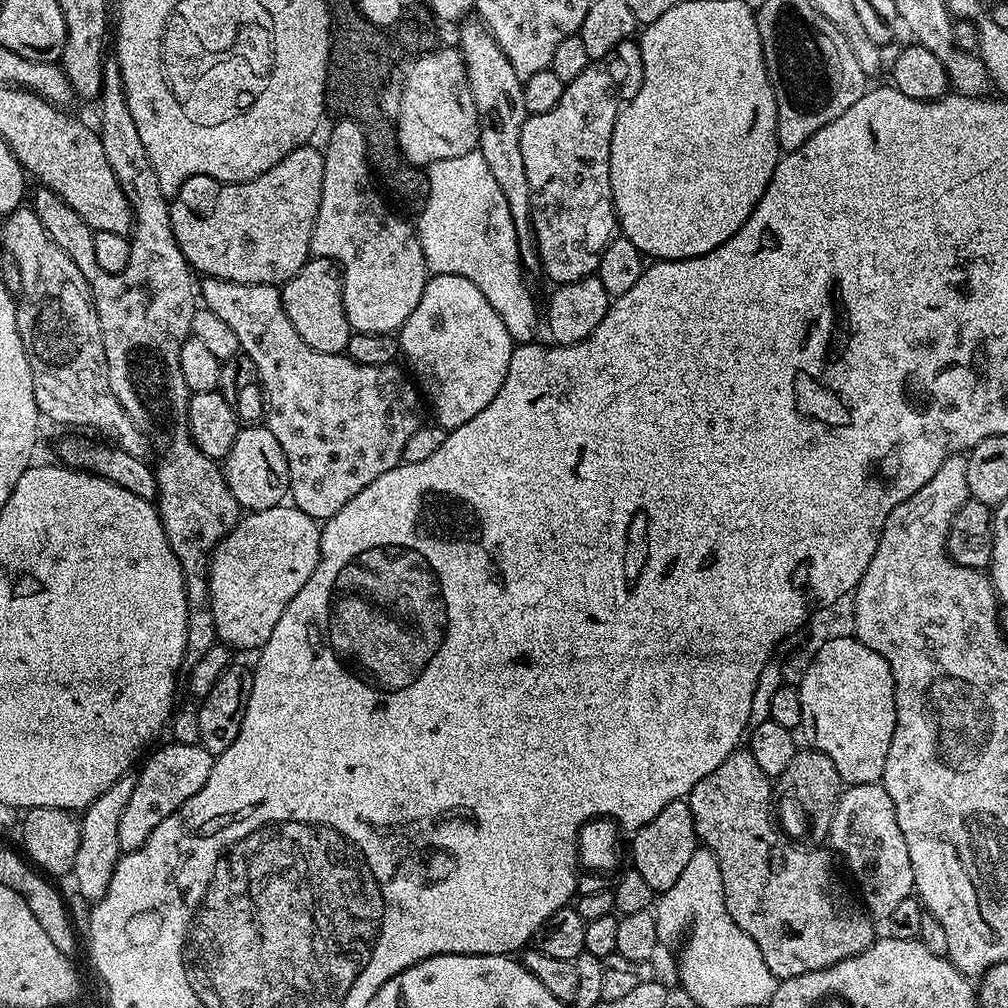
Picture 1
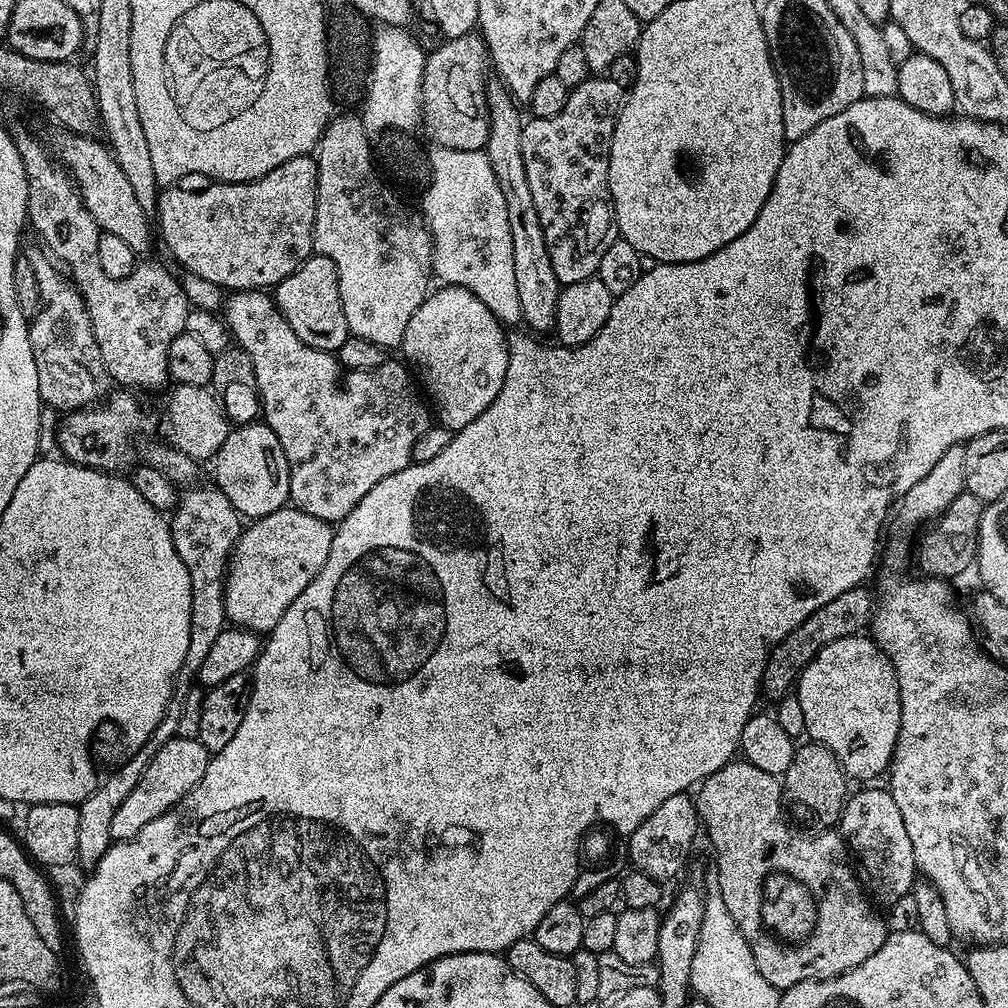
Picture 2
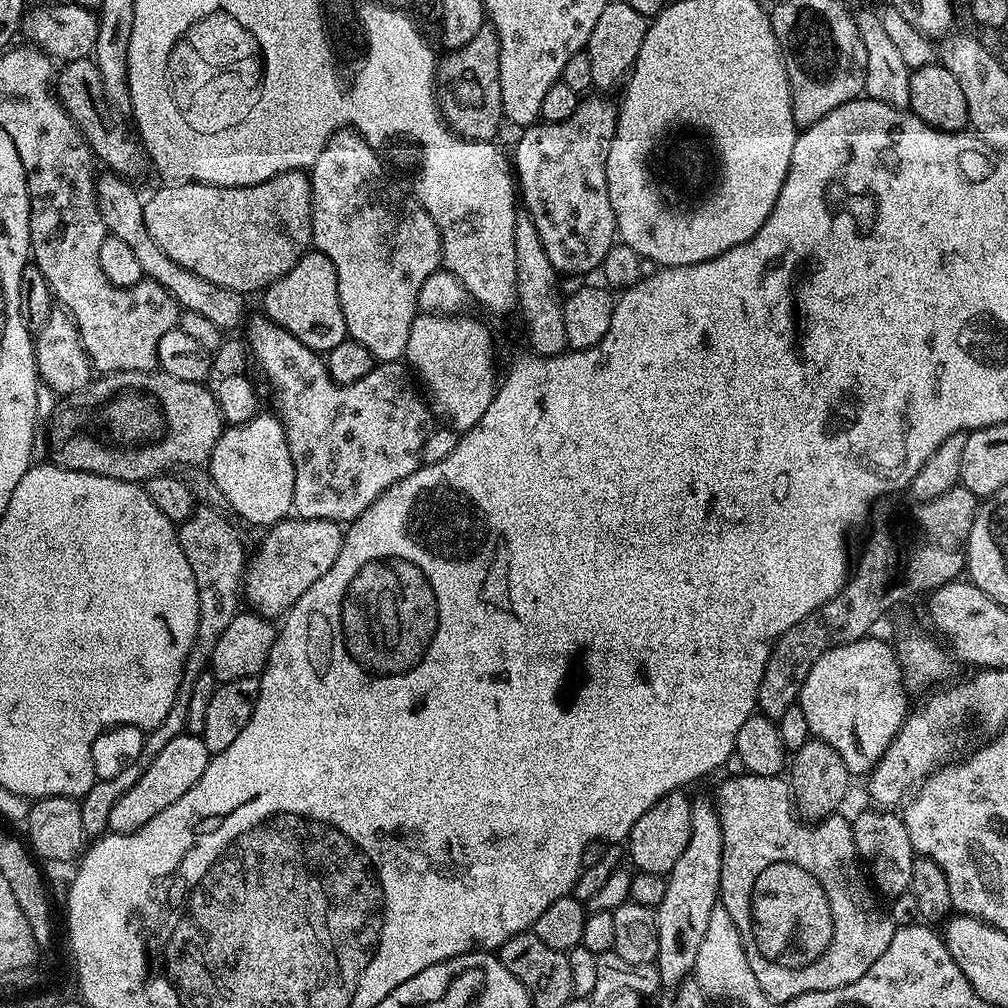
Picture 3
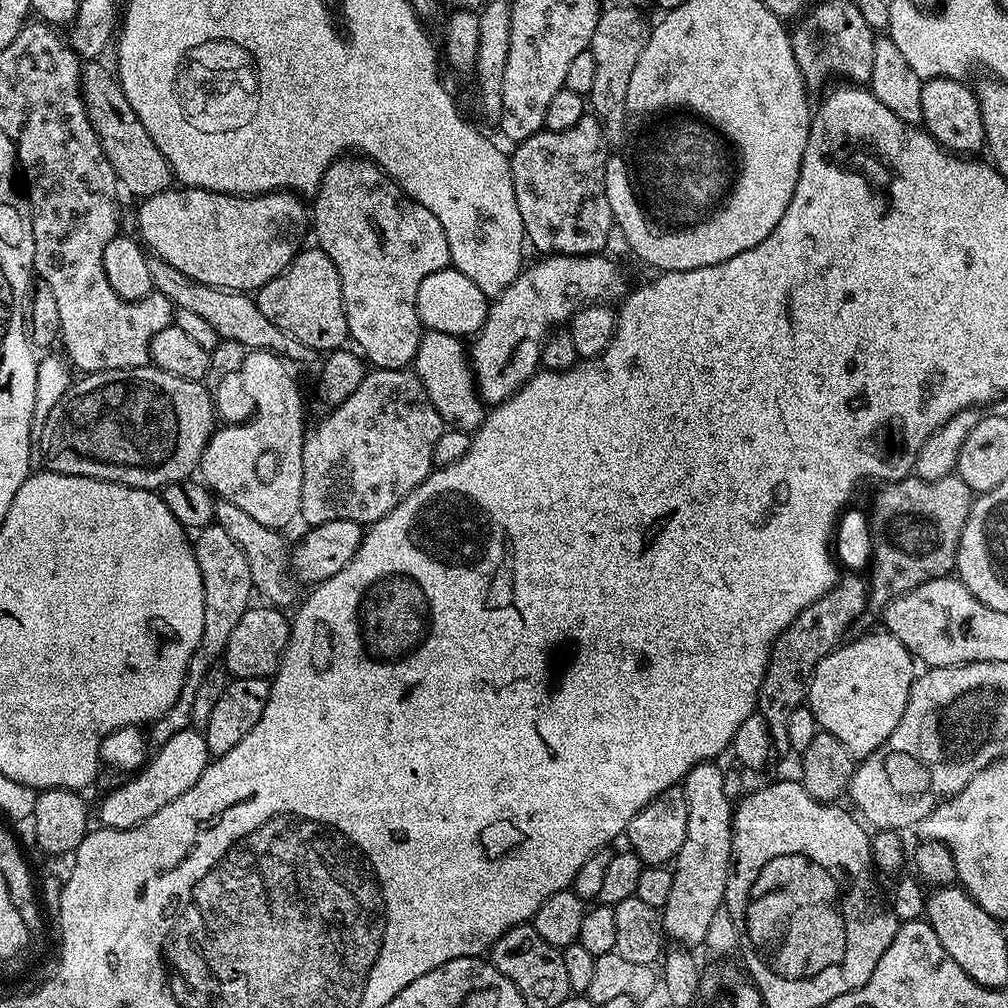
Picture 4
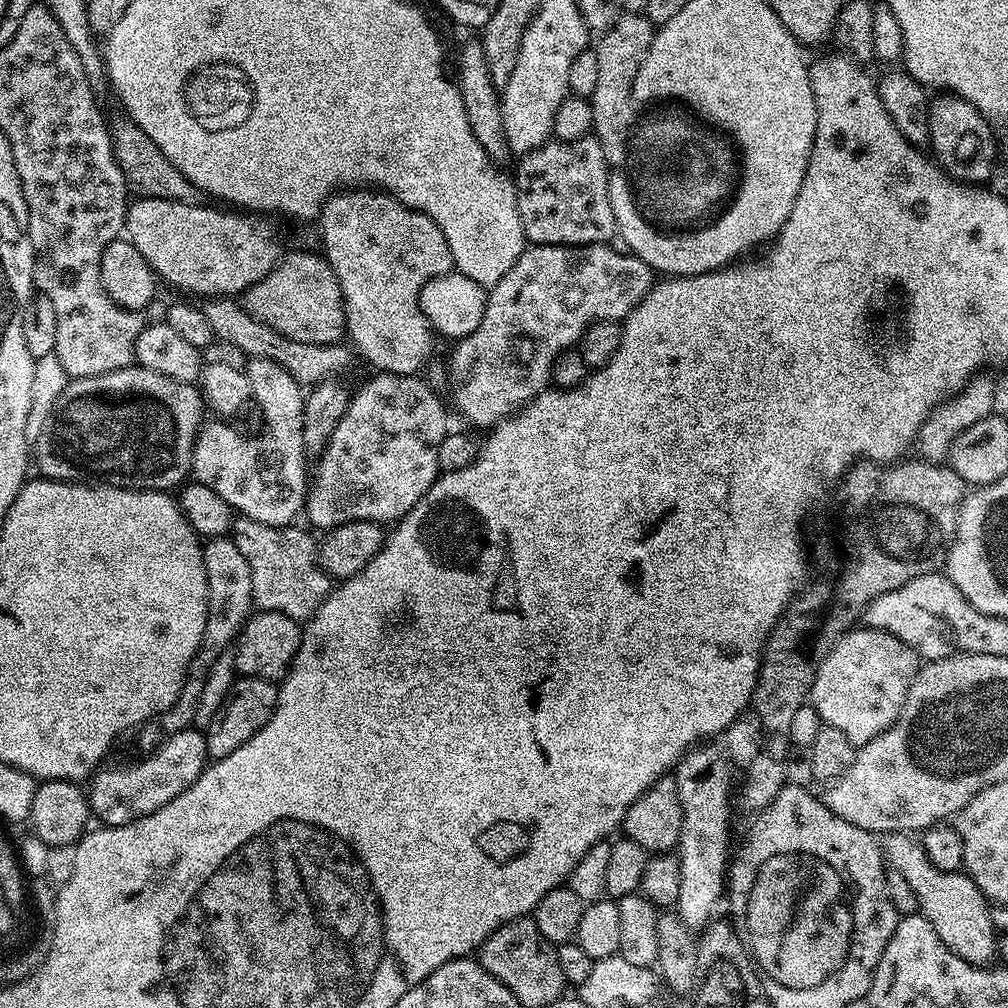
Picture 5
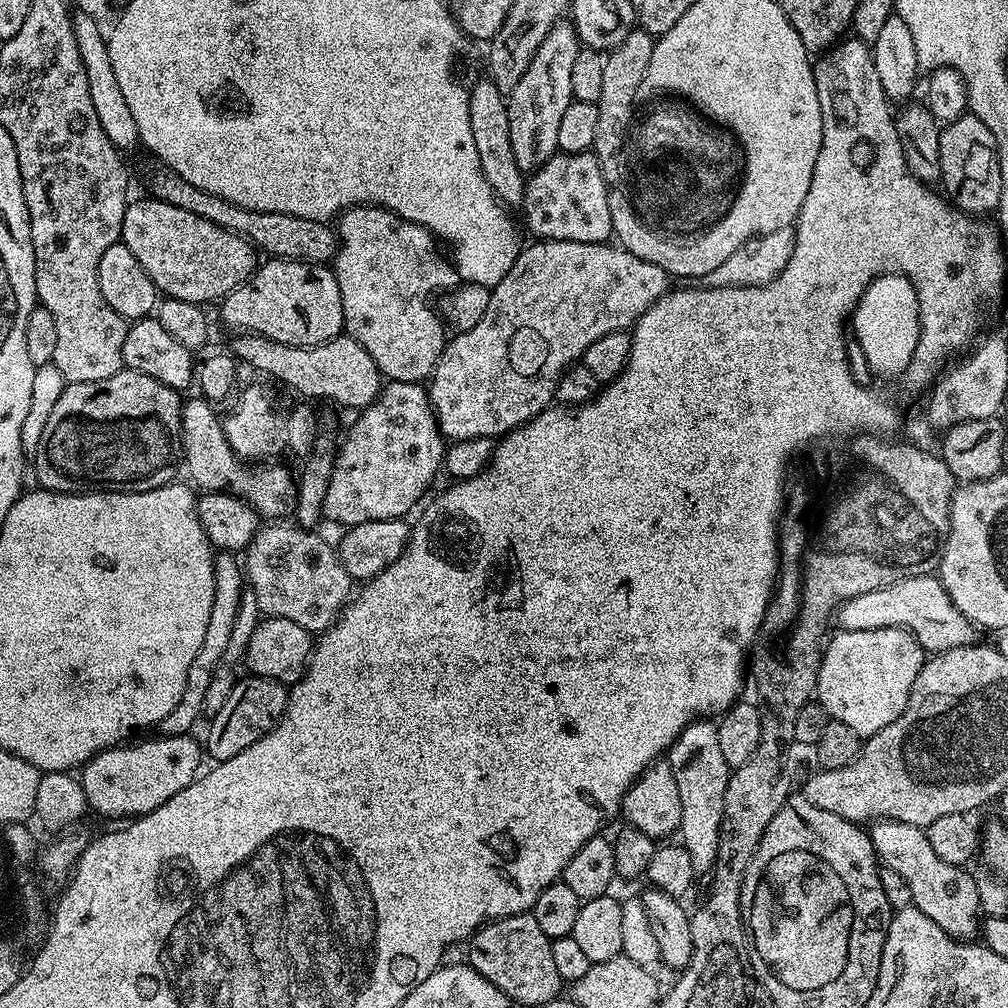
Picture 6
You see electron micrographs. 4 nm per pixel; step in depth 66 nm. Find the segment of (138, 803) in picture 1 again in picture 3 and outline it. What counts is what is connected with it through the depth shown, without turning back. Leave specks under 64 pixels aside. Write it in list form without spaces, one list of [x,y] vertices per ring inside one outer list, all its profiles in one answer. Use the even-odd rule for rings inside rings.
[[[185,734],[174,738],[174,742],[169,742],[162,749],[162,754],[158,754],[158,758],[154,758],[154,762],[150,762],[150,766],[144,769],[142,778],[138,778],[138,782],[134,782],[134,786],[130,786],[130,790],[126,790],[126,794],[122,794],[118,802],[114,802],[107,831],[130,834],[146,826],[146,822],[150,822],[154,814],[162,814],[166,806],[174,806],[174,802],[178,802],[178,798],[182,798],[182,794],[186,794],[186,790],[190,790],[190,786],[194,786],[194,782],[202,778],[209,759],[210,753],[201,737]]]

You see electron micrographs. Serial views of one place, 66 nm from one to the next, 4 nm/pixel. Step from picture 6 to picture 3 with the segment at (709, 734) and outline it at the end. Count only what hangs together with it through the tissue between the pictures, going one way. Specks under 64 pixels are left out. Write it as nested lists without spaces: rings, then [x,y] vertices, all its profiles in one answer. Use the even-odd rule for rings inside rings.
[[[711,795],[691,797],[690,842],[682,850],[682,858],[674,862],[674,870],[666,879],[666,895],[655,908],[658,922],[658,954],[656,969],[663,991],[675,993],[681,982],[694,973],[698,950],[710,926],[710,916],[720,899],[720,875],[722,874],[722,826]]]

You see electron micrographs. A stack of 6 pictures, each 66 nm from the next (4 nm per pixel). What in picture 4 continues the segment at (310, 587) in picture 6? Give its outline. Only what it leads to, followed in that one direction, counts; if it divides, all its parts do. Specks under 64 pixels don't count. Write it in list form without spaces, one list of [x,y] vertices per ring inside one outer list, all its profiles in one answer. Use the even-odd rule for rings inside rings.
[[[216,500],[214,520],[222,526],[222,530],[226,530],[226,534],[230,534],[230,538],[234,538],[234,542],[238,542],[242,554],[246,554],[246,562],[250,562],[253,589],[259,595],[261,592],[265,596],[263,599],[269,605],[285,606],[284,604],[290,603],[296,596],[298,584],[290,571],[290,544],[284,541],[285,533],[275,528],[262,526],[262,522],[250,518],[246,510],[238,510],[238,506],[234,506],[234,502],[229,500]]]

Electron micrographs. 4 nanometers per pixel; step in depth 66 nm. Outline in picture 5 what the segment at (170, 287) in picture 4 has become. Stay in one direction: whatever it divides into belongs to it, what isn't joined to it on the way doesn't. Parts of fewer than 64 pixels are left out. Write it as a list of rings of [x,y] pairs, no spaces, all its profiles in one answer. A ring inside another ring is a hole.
[[[208,298],[202,304],[206,314],[206,322],[210,322],[210,330],[217,341],[229,344],[232,348],[237,348],[244,355],[244,358],[254,360],[269,360],[278,362],[301,386],[311,386],[343,377],[344,371],[352,364],[352,356],[344,349],[343,343],[338,344],[311,344],[310,342],[294,342],[278,330],[266,326],[262,322],[255,320],[251,314],[244,309],[243,303],[232,298]]]

